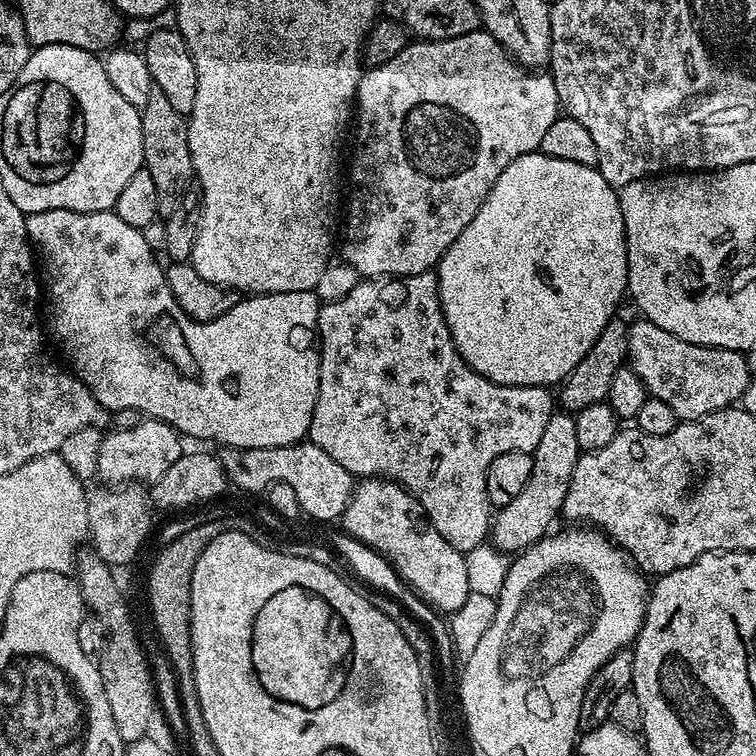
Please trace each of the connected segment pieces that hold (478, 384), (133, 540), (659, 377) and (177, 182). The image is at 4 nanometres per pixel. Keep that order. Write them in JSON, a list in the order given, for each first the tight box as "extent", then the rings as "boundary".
[{"extent":[307,271,554,552],"boundary":[[[435,271],[423,272],[417,276],[401,276],[399,278],[364,278],[359,281],[340,301],[332,300],[321,303],[318,314],[318,347],[320,349],[320,389],[314,402],[314,414],[310,418],[307,439],[316,444],[338,466],[342,466],[353,477],[367,478],[378,476],[396,481],[408,489],[416,498],[416,503],[429,525],[454,550],[469,552],[474,546],[485,543],[490,536],[490,505],[486,494],[486,470],[498,454],[507,452],[535,453],[539,440],[542,438],[544,424],[550,422],[554,411],[554,396],[547,387],[531,388],[530,386],[506,386],[490,382],[482,374],[478,374],[458,354],[456,343],[452,341],[450,330],[446,326],[444,311],[440,305],[440,287],[436,281]]]},{"extent":[88,486,152,566],"boundary":[[[100,486],[97,492],[88,492],[88,540],[91,551],[97,552],[113,566],[128,564],[140,552],[148,531],[152,528],[150,496],[140,486]]]},{"extent":[626,318,750,422],"boundary":[[[643,318],[637,319],[637,324],[634,322],[628,324],[628,358],[626,361],[627,367],[634,370],[634,374],[638,374],[638,378],[642,378],[642,382],[646,386],[649,396],[654,398],[662,398],[662,402],[666,402],[666,406],[670,406],[670,410],[674,410],[677,421],[687,422],[690,420],[700,420],[706,414],[711,412],[721,412],[724,408],[731,408],[737,402],[743,401],[744,391],[750,382],[750,370],[748,369],[748,357],[744,352],[735,352],[729,348],[711,348],[710,346],[702,346],[694,342],[686,342],[682,338],[678,338],[674,334],[670,334],[670,330],[662,330],[662,326],[658,326],[654,322]]]},{"extent":[140,87,194,200],"boundary":[[[152,87],[146,106],[140,109],[142,118],[142,150],[144,151],[144,168],[150,170],[150,178],[154,178],[154,186],[158,186],[161,198],[168,196],[176,200],[194,180],[192,159],[190,158],[190,142],[188,141],[188,122],[185,116],[178,114],[174,106],[166,99],[162,90]]]}]

